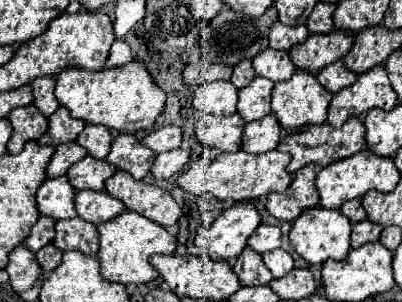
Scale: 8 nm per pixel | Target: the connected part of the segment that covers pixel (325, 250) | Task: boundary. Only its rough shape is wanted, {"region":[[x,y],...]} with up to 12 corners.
{"region":[[306,210],[290,244],[310,264],[342,260],[352,224],[340,210]]}

